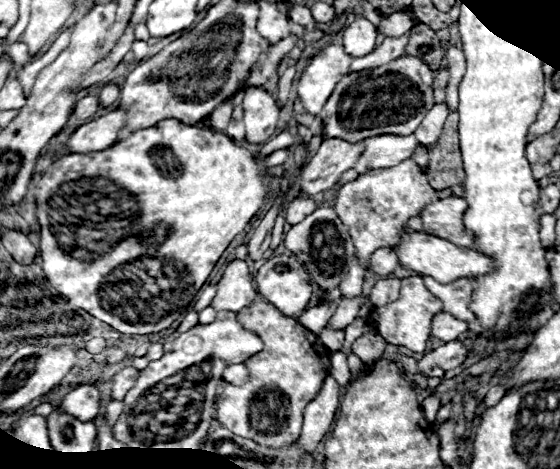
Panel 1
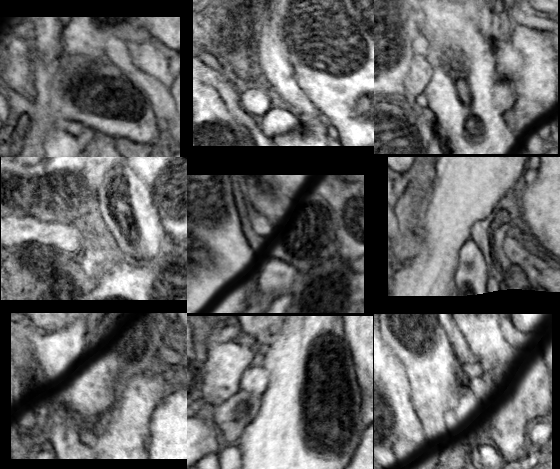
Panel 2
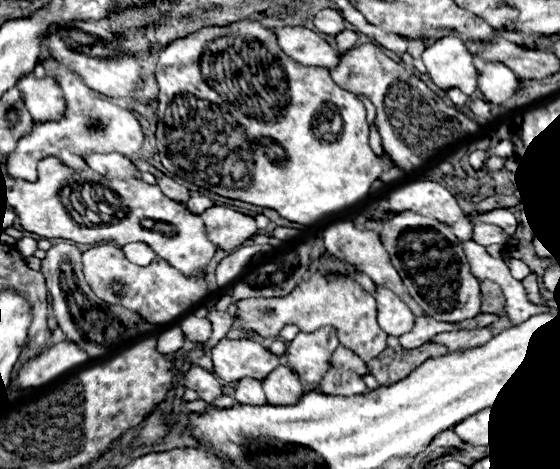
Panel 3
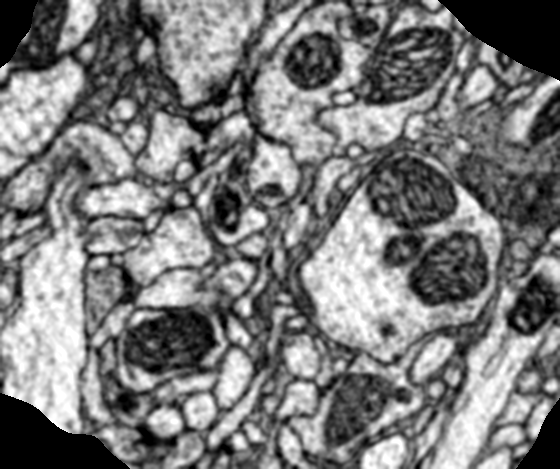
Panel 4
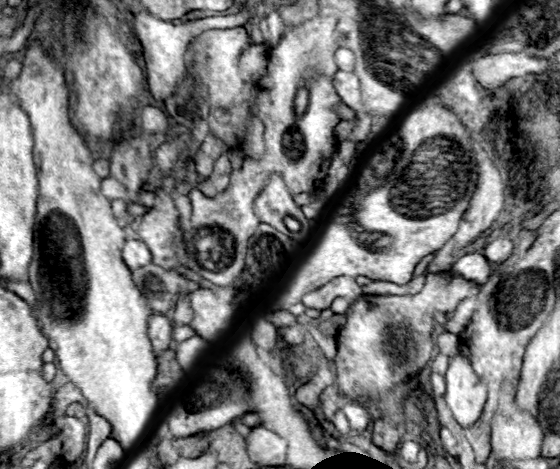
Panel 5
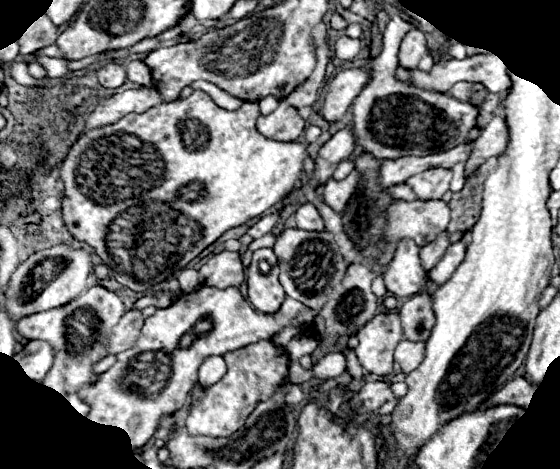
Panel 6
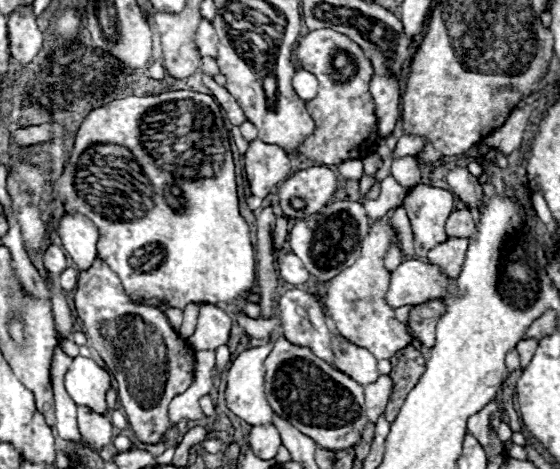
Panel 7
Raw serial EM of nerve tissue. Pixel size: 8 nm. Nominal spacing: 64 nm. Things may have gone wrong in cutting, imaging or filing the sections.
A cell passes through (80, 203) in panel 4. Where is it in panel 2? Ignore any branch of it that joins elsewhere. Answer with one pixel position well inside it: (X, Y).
(324, 298)

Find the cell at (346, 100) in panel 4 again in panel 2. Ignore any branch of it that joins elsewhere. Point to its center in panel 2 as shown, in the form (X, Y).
(506, 96)

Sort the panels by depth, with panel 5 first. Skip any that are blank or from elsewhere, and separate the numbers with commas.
5, 2, 6, 3, 7, 1, 4

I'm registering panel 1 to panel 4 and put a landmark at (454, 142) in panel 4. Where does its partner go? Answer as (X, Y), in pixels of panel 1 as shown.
(107, 349)

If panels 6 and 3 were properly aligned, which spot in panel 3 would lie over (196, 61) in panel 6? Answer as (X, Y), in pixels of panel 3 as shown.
(390, 86)

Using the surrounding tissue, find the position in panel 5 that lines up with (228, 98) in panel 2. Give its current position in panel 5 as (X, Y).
(525, 246)

